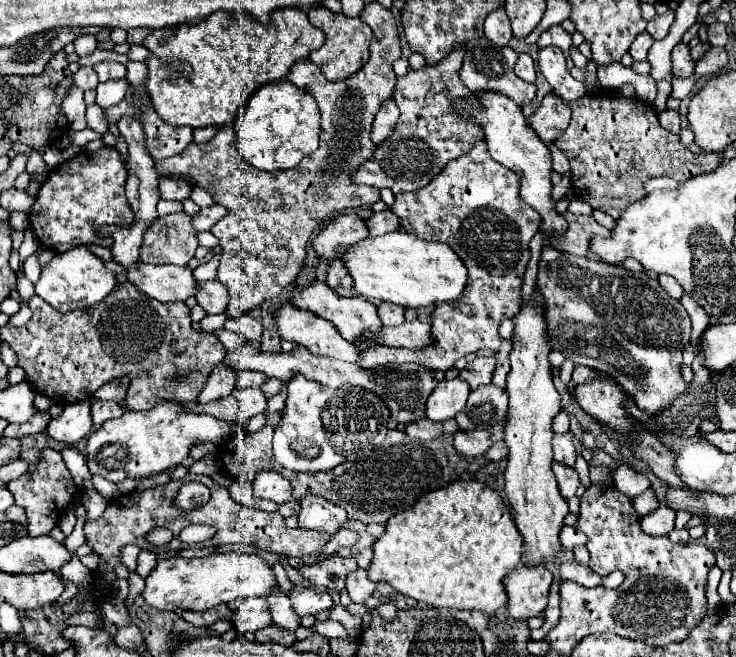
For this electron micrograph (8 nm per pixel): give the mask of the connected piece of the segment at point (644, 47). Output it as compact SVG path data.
M641 32L635 42L631 44L631 50L633 50L633 60L647 60L647 52L653 44L653 38L647 34L647 32Z

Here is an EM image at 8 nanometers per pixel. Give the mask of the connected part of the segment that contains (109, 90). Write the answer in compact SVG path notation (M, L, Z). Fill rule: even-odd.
M125 78L99 83L97 86L97 104L99 104L101 108L117 106L119 100L125 98L127 86L129 86L129 82L127 82Z

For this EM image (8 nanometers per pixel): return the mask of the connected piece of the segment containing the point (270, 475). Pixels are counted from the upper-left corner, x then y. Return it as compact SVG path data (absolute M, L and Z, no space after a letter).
M261 470L259 474L255 474L253 482L253 496L255 498L265 498L265 500L273 500L275 504L285 504L287 500L291 500L291 484L285 476L281 476L279 472L273 470Z

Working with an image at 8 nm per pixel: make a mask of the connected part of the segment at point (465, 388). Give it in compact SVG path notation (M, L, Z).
M455 378L455 380L441 380L431 396L427 398L425 418L431 422L445 422L455 418L459 410L463 410L469 396L469 384Z

